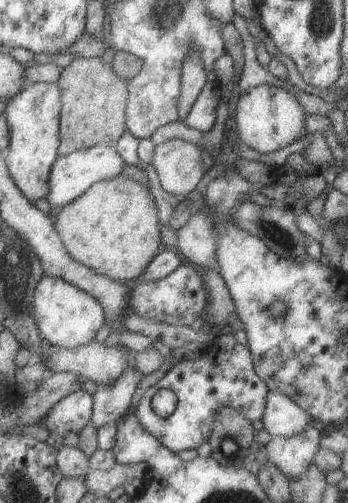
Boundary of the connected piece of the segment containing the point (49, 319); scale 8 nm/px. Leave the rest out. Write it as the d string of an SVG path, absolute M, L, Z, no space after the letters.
M44 276L38 283L34 296L34 319L38 323L42 337L49 345L58 348L72 349L79 345L86 345L94 340L96 331L105 321L101 304L85 290L78 289L70 282L54 276Z

